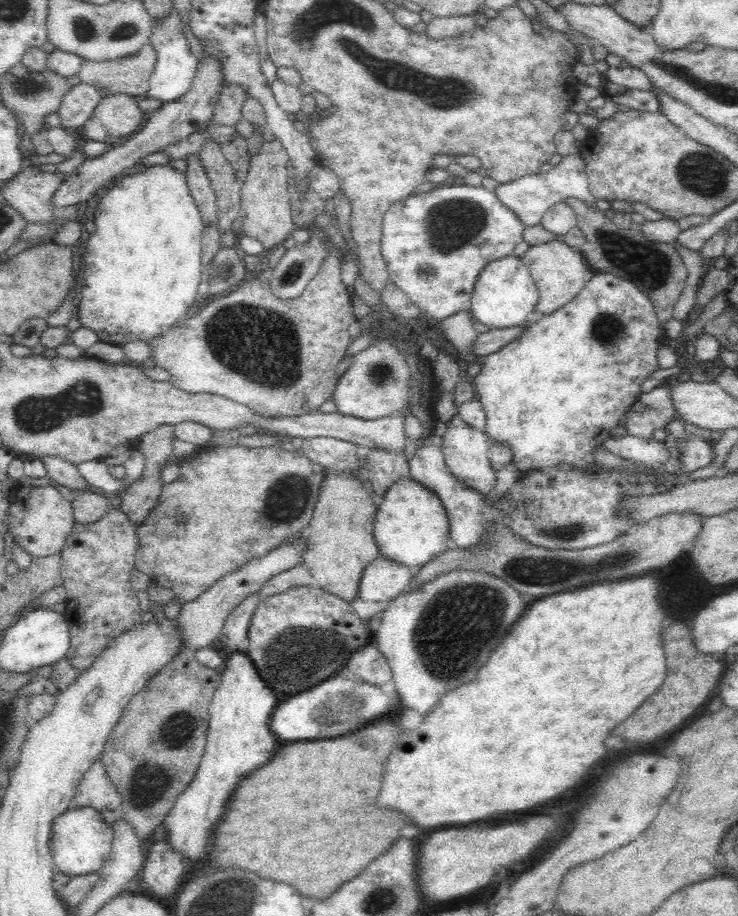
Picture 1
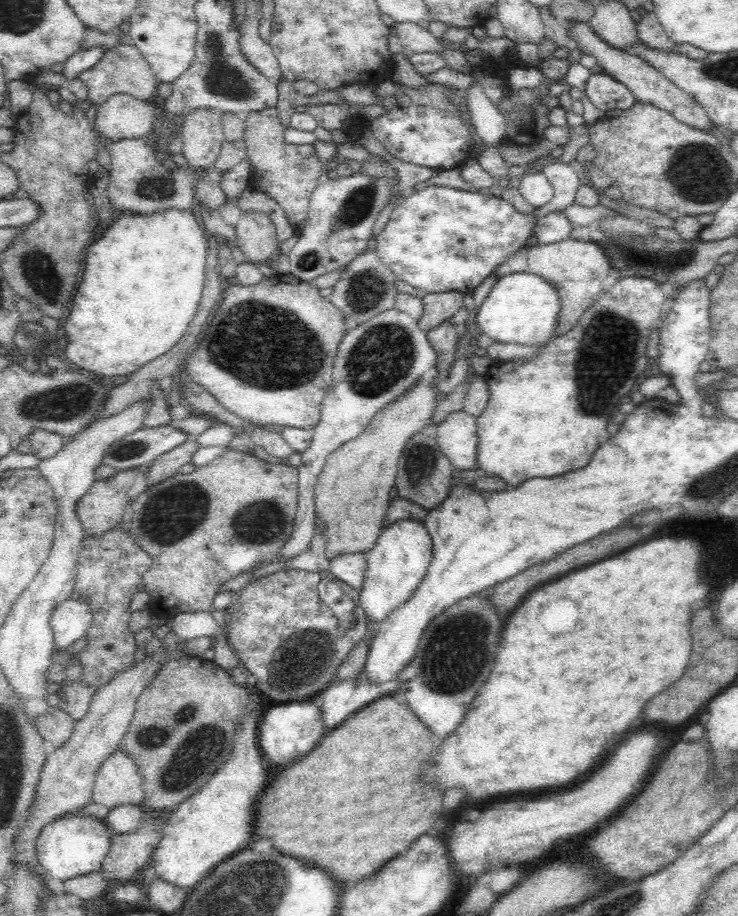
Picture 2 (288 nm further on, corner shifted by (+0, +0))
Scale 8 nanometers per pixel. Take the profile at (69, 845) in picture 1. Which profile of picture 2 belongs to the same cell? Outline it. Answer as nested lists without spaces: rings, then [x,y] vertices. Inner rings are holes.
[[[68,814],[68,816],[60,816],[58,820],[52,820],[52,824],[46,824],[42,828],[36,840],[36,854],[42,866],[42,872],[46,876],[52,876],[64,882],[70,878],[86,876],[102,868],[110,848],[112,848],[112,836],[108,834],[102,818],[94,818],[94,816],[84,818],[82,814]]]

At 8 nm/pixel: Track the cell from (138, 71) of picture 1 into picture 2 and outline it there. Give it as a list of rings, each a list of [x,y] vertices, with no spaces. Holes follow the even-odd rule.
[[[132,44],[110,48],[104,54],[104,60],[100,60],[88,72],[80,74],[80,82],[84,82],[84,86],[88,88],[88,98],[96,106],[104,104],[110,96],[116,96],[116,94],[128,94],[128,96],[134,96],[144,102],[156,102],[158,100],[156,86],[160,86],[160,80],[152,72],[150,64],[144,60],[144,56]]]

